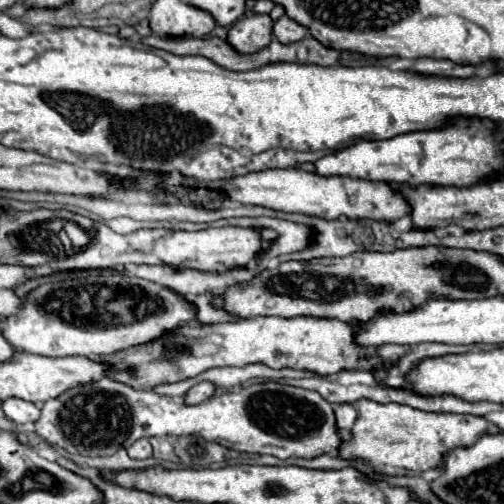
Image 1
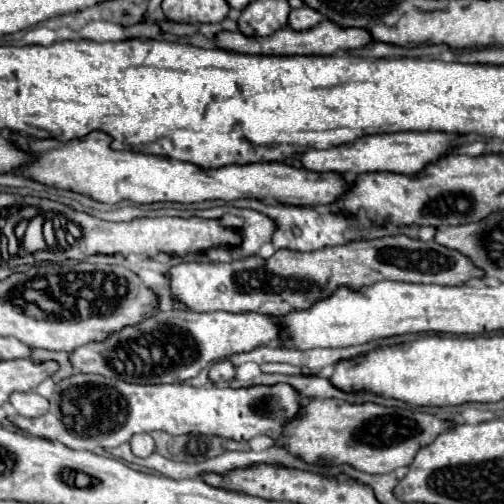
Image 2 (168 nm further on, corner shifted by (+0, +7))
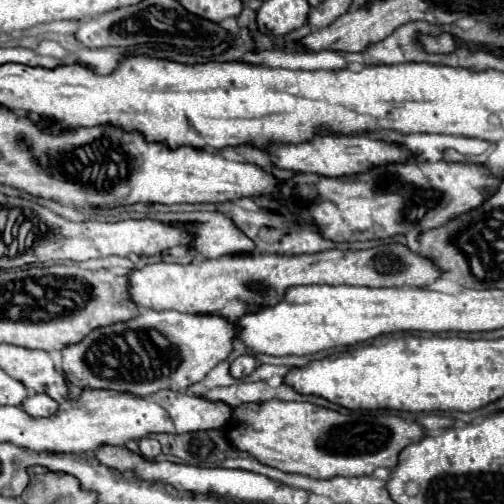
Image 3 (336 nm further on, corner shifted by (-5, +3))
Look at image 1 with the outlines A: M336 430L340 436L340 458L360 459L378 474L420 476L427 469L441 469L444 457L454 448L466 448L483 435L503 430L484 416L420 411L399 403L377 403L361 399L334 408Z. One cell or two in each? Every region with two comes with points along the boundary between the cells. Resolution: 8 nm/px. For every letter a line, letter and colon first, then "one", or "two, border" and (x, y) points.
A: one

